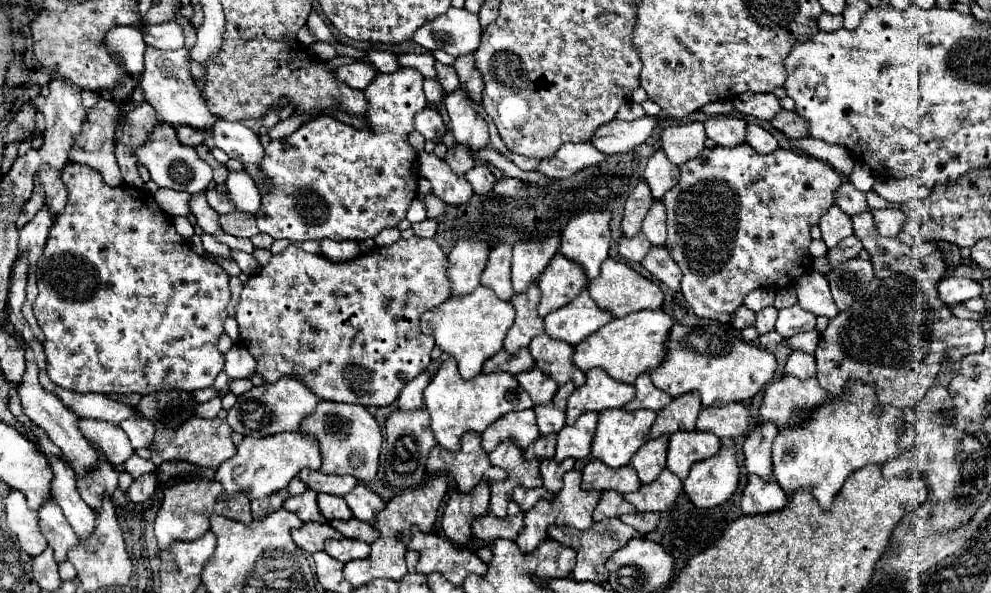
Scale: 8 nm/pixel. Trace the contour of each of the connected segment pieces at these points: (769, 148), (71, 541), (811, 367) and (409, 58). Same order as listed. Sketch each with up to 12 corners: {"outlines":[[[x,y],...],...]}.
{"outlines":[[[752,122],[746,128],[746,144],[760,154],[778,148],[768,130]],[[52,498],[40,508],[38,522],[54,560],[78,542]],[[794,350],[784,372],[802,380],[816,376],[812,354]],[[396,54],[400,68],[414,68],[424,78],[436,78],[434,56]]]}

